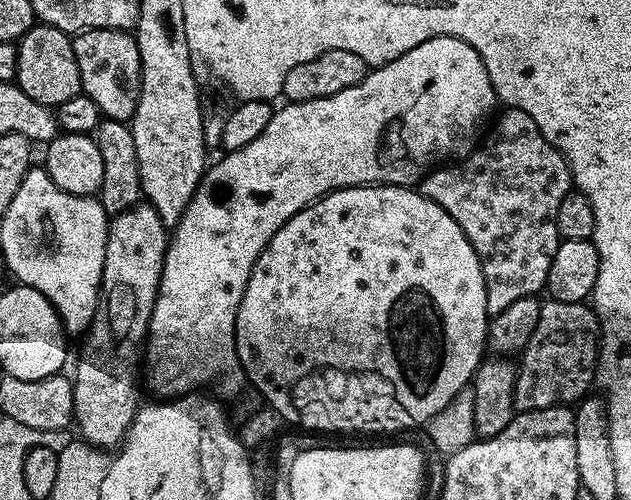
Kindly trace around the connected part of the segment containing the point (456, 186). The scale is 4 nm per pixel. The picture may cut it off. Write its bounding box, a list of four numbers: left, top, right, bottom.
[419,109,571,316]

